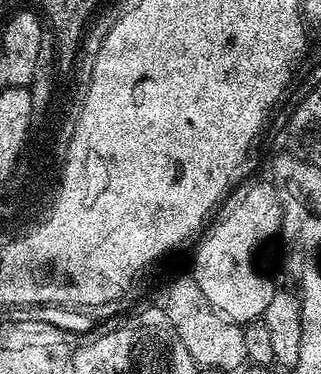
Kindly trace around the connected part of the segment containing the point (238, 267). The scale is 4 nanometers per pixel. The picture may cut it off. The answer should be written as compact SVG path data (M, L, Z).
M271 183L256 185L245 191L244 198L236 205L236 212L222 218L213 227L212 235L196 253L194 276L198 287L202 287L202 295L234 321L247 323L263 318L270 304L274 288L260 274L256 256L271 237L273 240L279 234L283 214L276 186Z

